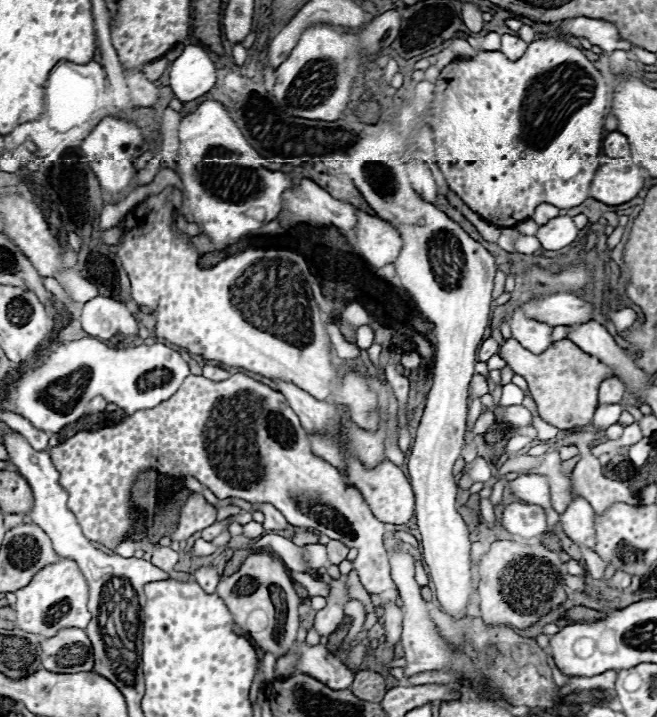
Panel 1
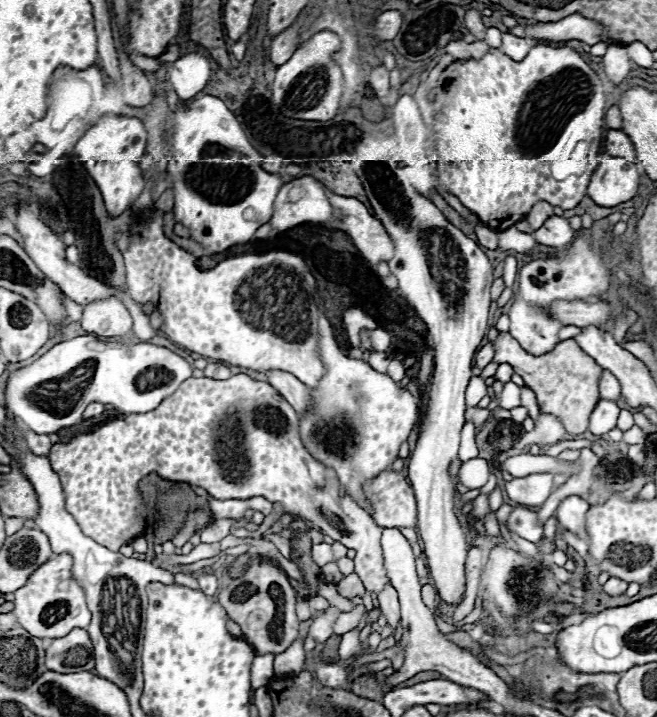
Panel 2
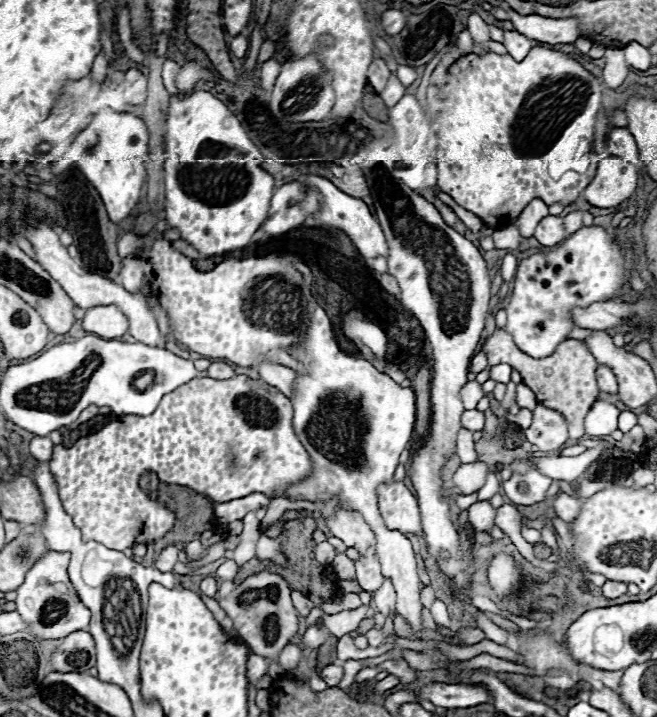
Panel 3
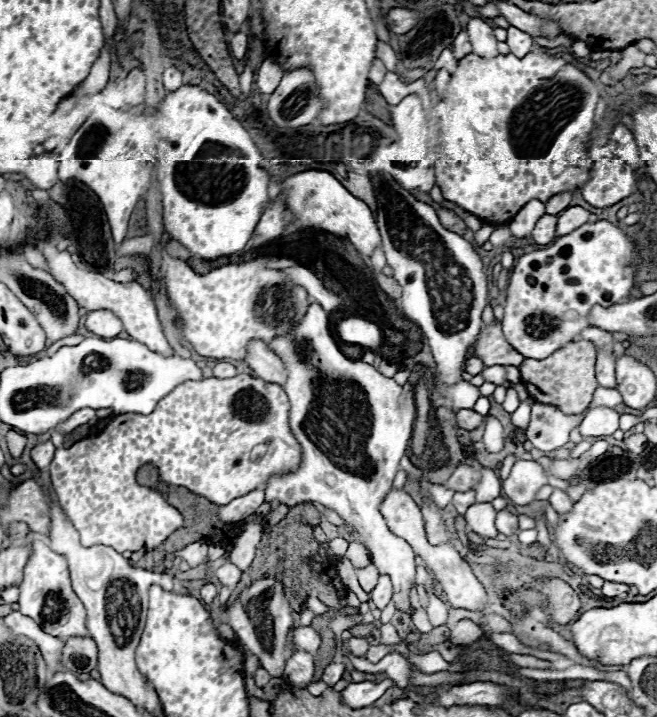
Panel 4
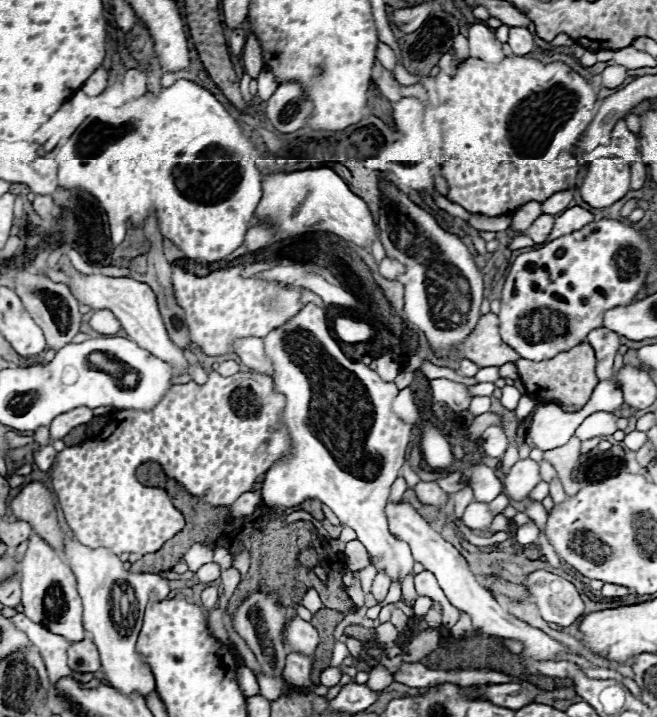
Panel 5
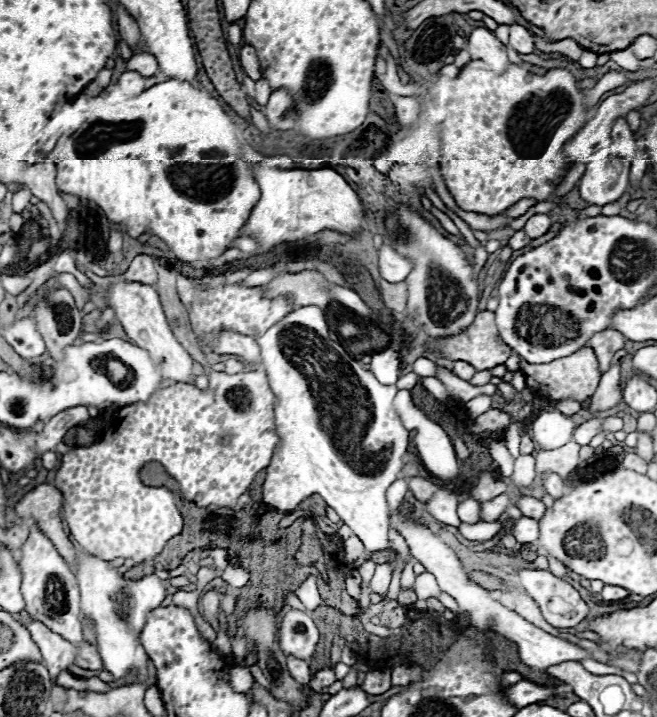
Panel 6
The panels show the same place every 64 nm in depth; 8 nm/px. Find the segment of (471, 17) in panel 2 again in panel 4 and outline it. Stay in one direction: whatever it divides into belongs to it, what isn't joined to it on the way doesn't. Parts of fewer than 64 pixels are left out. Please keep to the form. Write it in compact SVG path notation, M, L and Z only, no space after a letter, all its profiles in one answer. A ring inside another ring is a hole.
M472 18L468 22L468 36L470 36L470 42L472 42L472 52L476 56L482 56L482 58L490 58L490 56L496 56L498 54L498 40L494 38L494 30L492 26L488 26L482 18Z

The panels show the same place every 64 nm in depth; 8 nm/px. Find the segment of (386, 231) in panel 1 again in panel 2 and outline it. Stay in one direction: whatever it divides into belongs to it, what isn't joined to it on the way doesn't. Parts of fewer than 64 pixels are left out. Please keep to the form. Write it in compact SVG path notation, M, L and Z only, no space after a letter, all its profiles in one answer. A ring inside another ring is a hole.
M328 188L326 192L334 212L340 214L340 220L330 222L332 228L344 230L368 262L378 264L380 260L390 260L394 256L394 244L382 222L376 220L360 200L334 194Z

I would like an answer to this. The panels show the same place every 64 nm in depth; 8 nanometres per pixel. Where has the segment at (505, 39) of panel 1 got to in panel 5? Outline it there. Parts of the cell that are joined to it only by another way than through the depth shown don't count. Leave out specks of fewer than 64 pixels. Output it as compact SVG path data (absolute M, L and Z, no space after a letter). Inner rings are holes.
M512 26L510 28L510 40L508 40L510 48L514 50L514 54L524 56L530 54L534 50L534 42L532 42L532 32L520 26Z

